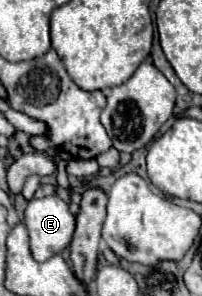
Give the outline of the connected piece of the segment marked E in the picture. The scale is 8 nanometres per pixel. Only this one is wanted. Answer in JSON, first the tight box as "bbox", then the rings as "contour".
{"bbox":[24,196,76,262],"contour":[[[46,196],[30,200],[24,212],[24,224],[30,234],[30,252],[34,254],[34,260],[44,262],[54,254],[62,254],[62,250],[70,244],[70,238],[74,234],[74,222],[76,218],[70,214],[70,208],[62,198]]]}

